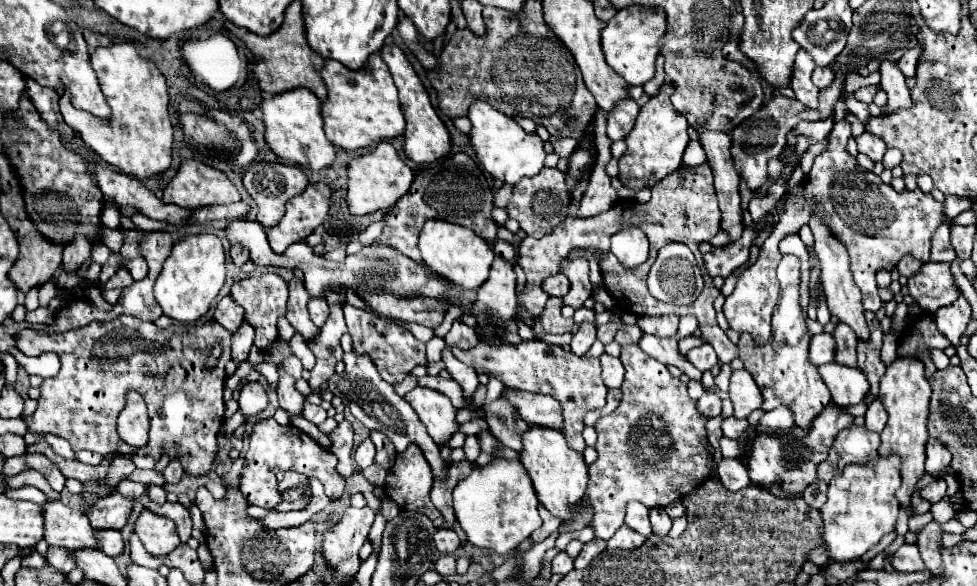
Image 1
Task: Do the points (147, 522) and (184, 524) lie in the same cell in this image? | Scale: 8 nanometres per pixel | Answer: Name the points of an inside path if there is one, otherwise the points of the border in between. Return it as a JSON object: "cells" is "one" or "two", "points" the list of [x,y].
{"cells":"two","points":[[144,509],[173,520],[182,543]]}

